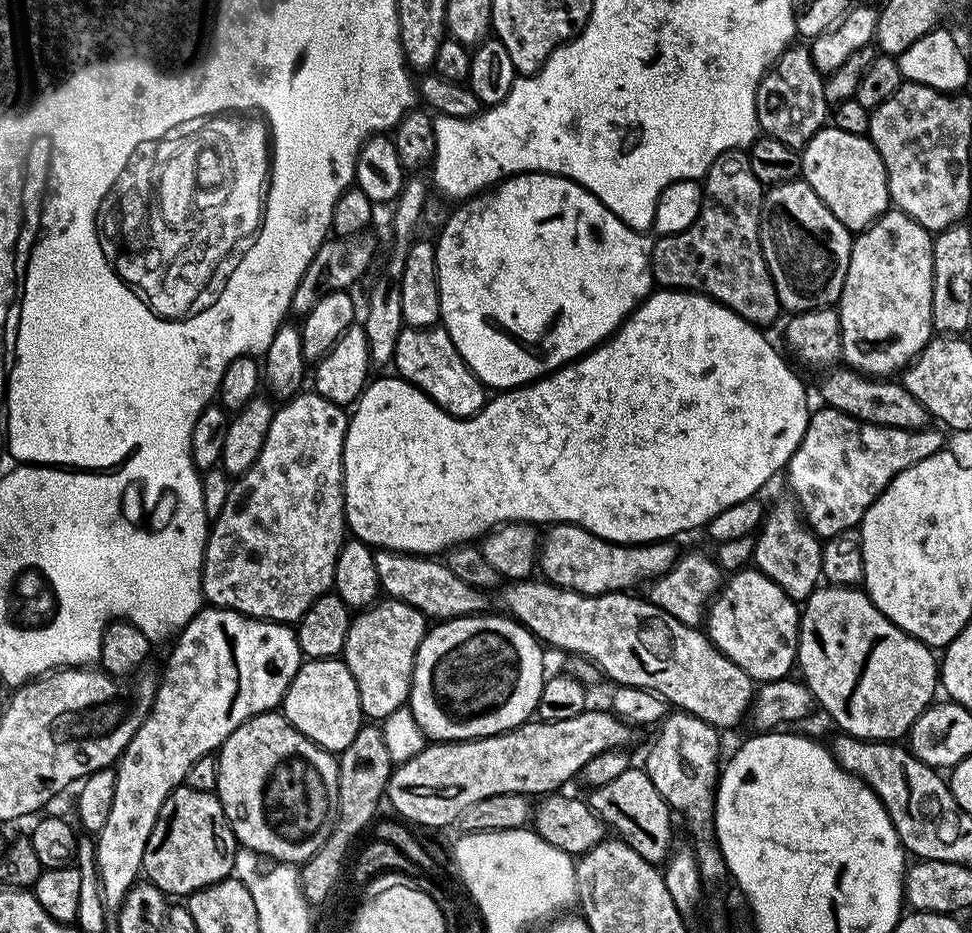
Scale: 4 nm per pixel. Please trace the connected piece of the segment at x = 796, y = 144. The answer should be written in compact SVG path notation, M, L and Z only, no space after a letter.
M789 46L768 73L760 79L756 91L756 123L765 136L783 142L786 146L802 150L826 127L830 120L830 106L824 93L825 77L814 66L807 47Z

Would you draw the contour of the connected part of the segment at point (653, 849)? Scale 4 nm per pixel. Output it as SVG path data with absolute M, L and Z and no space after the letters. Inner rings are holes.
M629 766L614 782L606 782L601 788L593 788L587 793L588 805L593 812L612 828L617 837L631 846L646 862L657 866L663 865L673 851L672 819L674 813L668 803L658 794L654 782L644 773L643 767Z

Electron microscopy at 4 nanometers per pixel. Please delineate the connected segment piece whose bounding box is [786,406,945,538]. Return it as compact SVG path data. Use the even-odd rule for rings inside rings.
M827 406L813 411L808 418L806 434L788 460L786 477L788 488L794 497L799 511L809 528L817 537L827 538L843 532L853 531L863 520L868 507L879 498L882 490L902 470L922 462L922 458L930 458L930 454L941 451L945 447L943 431L935 432L929 426L918 430L898 430L890 426L878 426L870 422L862 422L853 416L842 414Z

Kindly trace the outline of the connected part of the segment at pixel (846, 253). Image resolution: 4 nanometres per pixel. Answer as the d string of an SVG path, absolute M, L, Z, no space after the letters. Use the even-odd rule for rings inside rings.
M803 178L773 184L765 191L764 201L760 204L762 254L774 278L780 306L785 313L813 312L819 308L833 307L839 301L846 282L846 270L850 266L853 239L853 233L842 226L834 214L830 214L826 202L822 202L822 198L810 190Z

